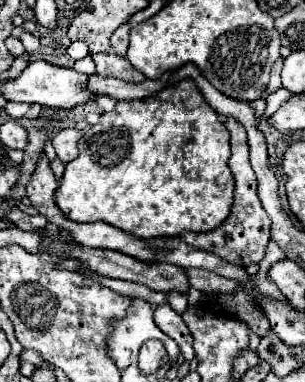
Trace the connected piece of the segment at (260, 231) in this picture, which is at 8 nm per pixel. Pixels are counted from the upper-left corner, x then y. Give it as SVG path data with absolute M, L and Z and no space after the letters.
M235 119L225 121L229 133L231 133L231 159L229 167L235 175L235 199L231 207L231 215L213 231L209 233L183 233L183 239L195 247L203 247L205 251L211 251L215 255L221 255L221 259L227 259L229 263L247 267L251 263L259 263L265 255L265 245L269 241L269 219L263 211L263 205L259 203L259 197L255 195L255 173L251 171L249 163L249 147L247 147L247 133L241 123Z

